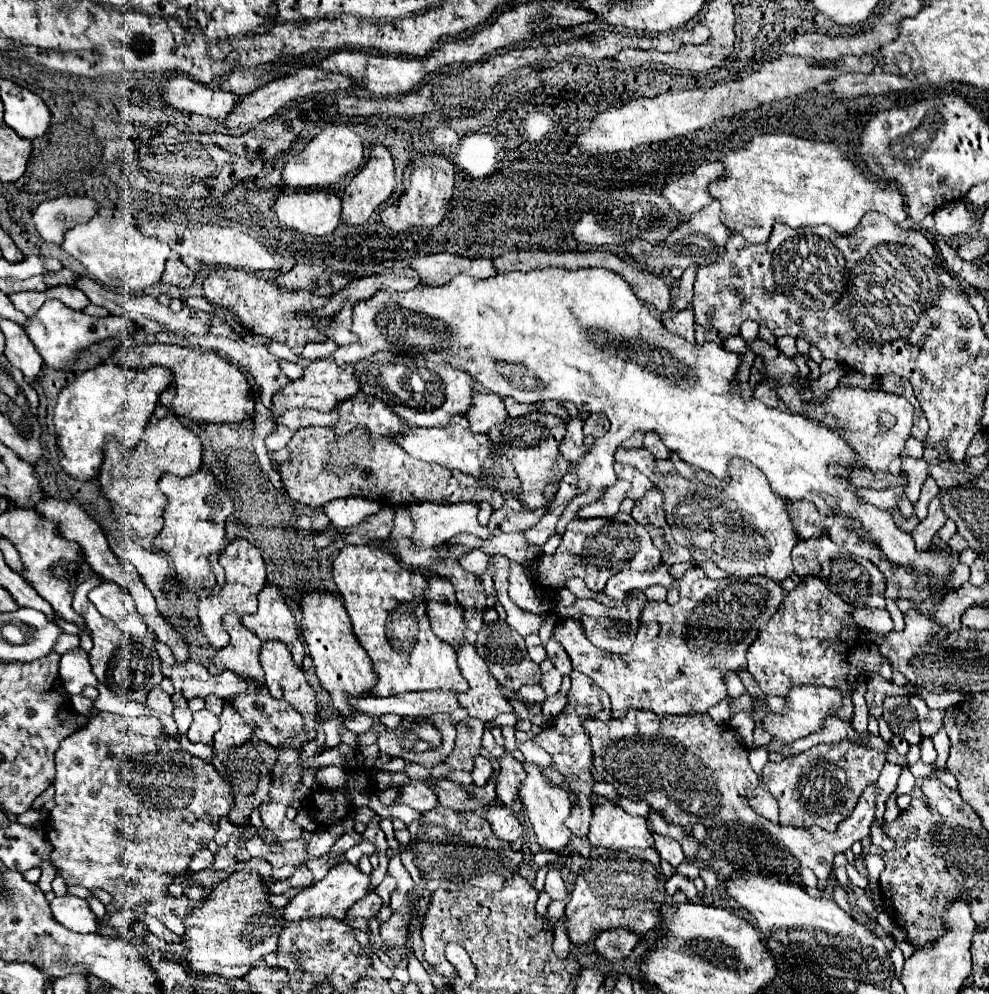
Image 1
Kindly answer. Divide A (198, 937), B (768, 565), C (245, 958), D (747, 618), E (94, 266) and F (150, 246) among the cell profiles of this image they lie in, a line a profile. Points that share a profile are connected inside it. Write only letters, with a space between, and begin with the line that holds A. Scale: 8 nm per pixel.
A C
B
D
E F

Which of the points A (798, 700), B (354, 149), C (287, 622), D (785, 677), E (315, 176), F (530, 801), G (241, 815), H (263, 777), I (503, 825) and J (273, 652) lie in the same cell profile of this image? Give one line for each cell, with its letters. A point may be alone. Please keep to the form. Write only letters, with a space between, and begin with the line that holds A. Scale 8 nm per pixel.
A
B E
C
D
F
G H
I
J

